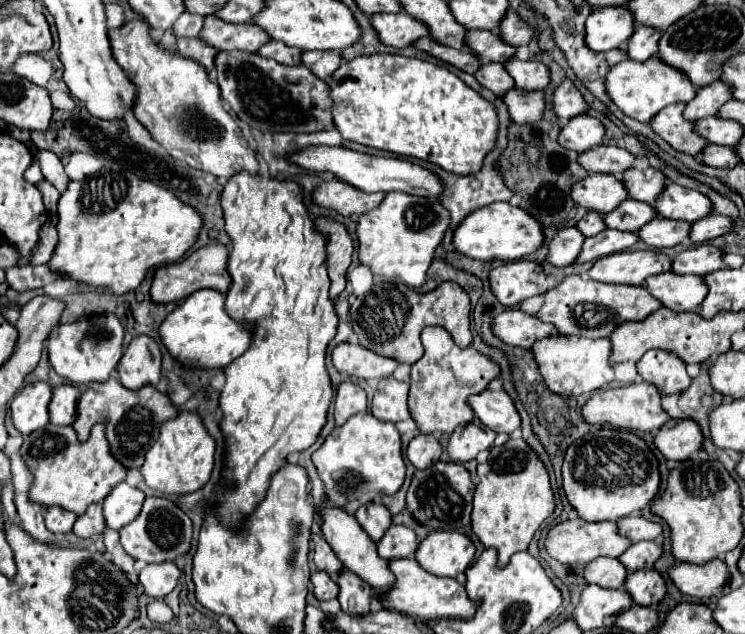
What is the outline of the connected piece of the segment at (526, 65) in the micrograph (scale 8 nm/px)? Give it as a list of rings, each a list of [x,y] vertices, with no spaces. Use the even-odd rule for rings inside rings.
[[[511,59],[507,63],[507,71],[515,79],[517,87],[525,91],[543,91],[551,83],[551,73],[541,61]]]

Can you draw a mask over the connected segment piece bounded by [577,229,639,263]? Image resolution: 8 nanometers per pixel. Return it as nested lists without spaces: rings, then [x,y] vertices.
[[[605,229],[595,237],[589,237],[583,243],[583,251],[579,255],[577,263],[585,263],[591,259],[599,259],[617,251],[625,251],[629,247],[633,247],[639,241],[637,233],[631,231],[617,231],[617,229]]]

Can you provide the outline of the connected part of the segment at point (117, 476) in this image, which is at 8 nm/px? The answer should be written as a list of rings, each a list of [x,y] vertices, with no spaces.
[[[99,423],[91,429],[91,437],[87,441],[79,441],[75,429],[47,425],[23,439],[21,455],[31,467],[35,481],[31,485],[31,501],[49,505],[61,505],[75,515],[83,515],[91,503],[103,501],[109,491],[125,481],[127,467],[119,463],[109,447],[105,437],[105,423]]]

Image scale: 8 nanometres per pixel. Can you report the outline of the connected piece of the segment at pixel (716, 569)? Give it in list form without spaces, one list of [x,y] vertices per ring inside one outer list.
[[[713,559],[707,565],[675,563],[669,569],[669,575],[681,593],[699,599],[719,597],[729,581],[729,569],[723,559]]]

